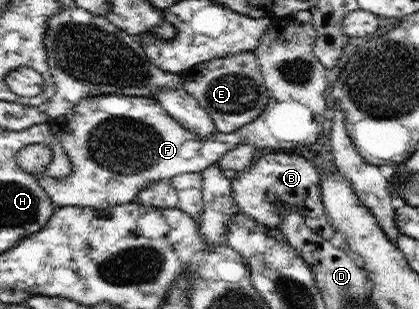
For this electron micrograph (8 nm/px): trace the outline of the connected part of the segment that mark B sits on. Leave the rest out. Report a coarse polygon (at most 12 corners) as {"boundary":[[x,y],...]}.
{"boundary":[[270,152],[230,175],[239,211],[281,225],[283,200],[323,240],[335,234],[311,160]]}

